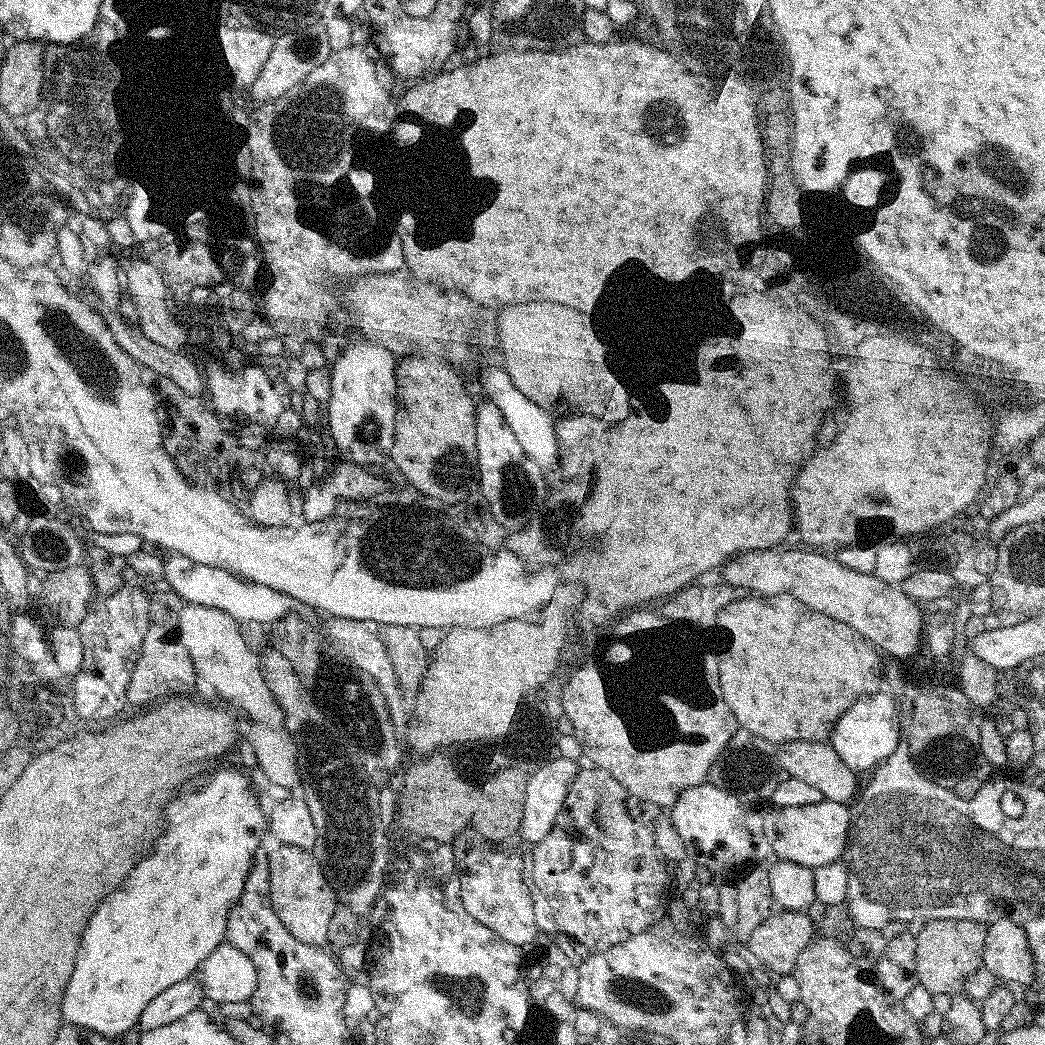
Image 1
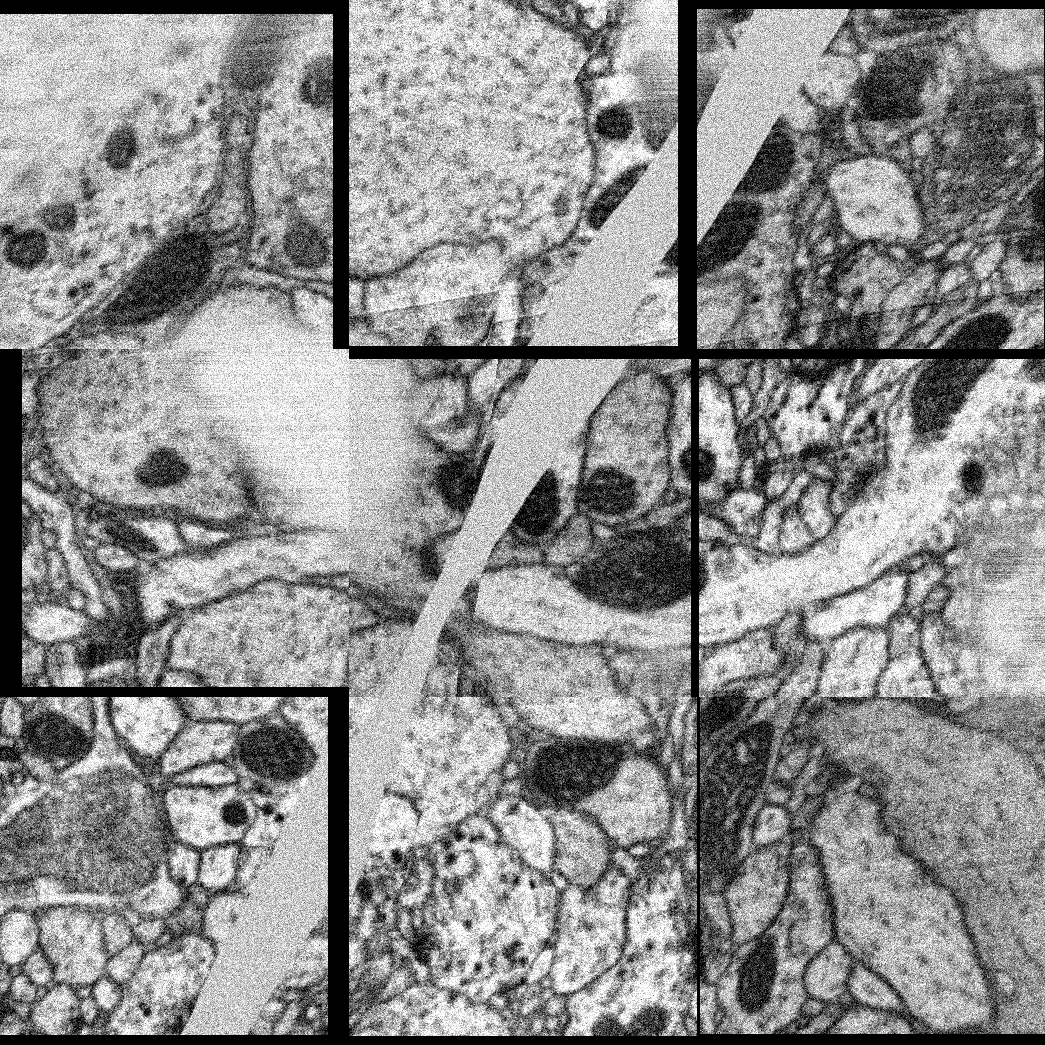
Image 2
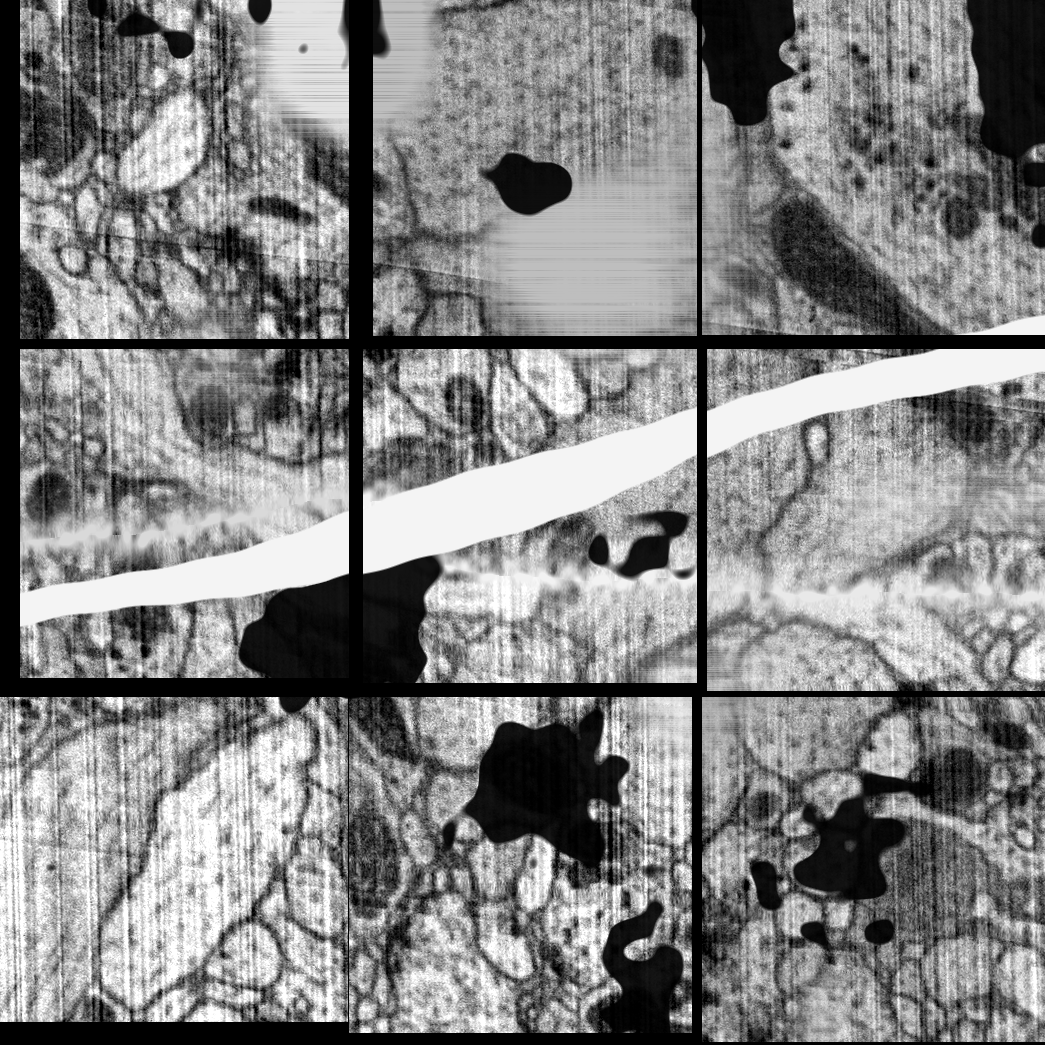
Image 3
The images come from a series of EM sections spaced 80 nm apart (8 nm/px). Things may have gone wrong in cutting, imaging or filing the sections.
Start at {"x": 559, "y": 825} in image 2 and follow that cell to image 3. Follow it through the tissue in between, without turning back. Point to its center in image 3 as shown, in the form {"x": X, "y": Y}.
{"x": 496, "y": 861}

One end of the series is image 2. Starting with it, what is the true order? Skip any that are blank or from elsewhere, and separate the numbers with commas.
2, 1, 3

